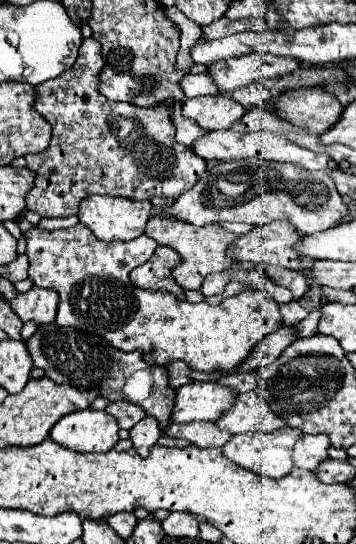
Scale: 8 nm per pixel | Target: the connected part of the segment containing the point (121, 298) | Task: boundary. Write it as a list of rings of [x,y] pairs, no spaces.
[[[82,223],[70,227],[70,229],[58,229],[58,231],[42,231],[38,227],[32,227],[26,231],[26,255],[30,261],[28,275],[36,287],[52,289],[60,295],[58,303],[58,327],[74,327],[78,331],[86,331],[92,335],[102,337],[108,345],[120,351],[135,351],[142,353],[146,363],[164,365],[166,361],[184,361],[188,367],[198,371],[234,371],[246,355],[272,331],[278,329],[280,323],[280,311],[278,303],[266,293],[258,289],[242,291],[230,299],[224,299],[220,305],[210,305],[206,301],[202,303],[190,303],[190,301],[178,301],[174,295],[166,291],[148,291],[132,285],[130,271],[138,265],[142,265],[150,253],[158,247],[158,243],[146,235],[140,235],[132,241],[100,241],[88,227]]]

